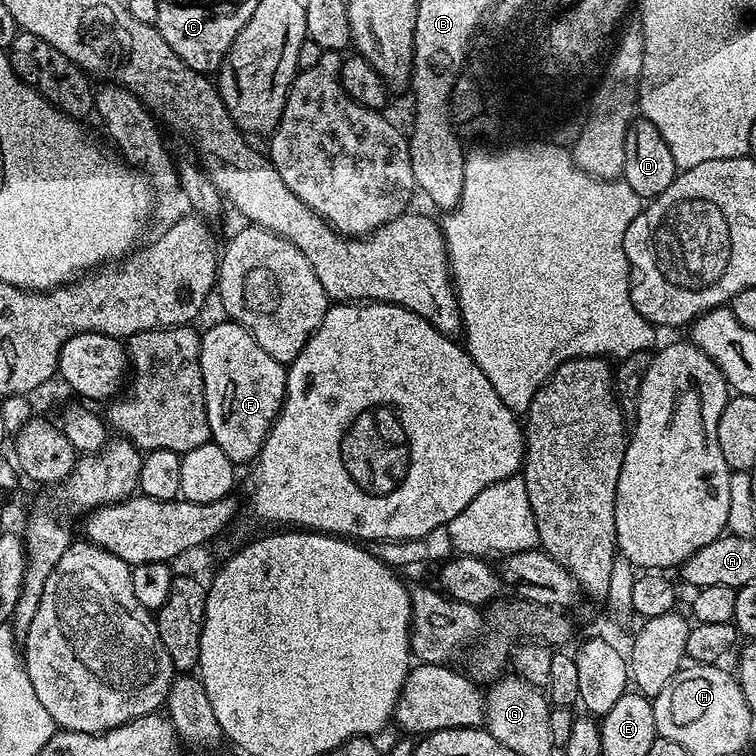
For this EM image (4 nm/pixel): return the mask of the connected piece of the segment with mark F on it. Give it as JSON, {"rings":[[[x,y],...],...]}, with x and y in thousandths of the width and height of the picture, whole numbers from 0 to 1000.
{"rings":[[[295,426],[282,434],[269,435],[265,446],[265,483],[270,496],[270,525],[272,548],[278,558],[279,586],[287,587],[313,616],[332,615],[347,595],[360,567],[360,560],[376,534],[376,517],[381,493],[377,483],[365,478],[341,455],[319,429]]]}

